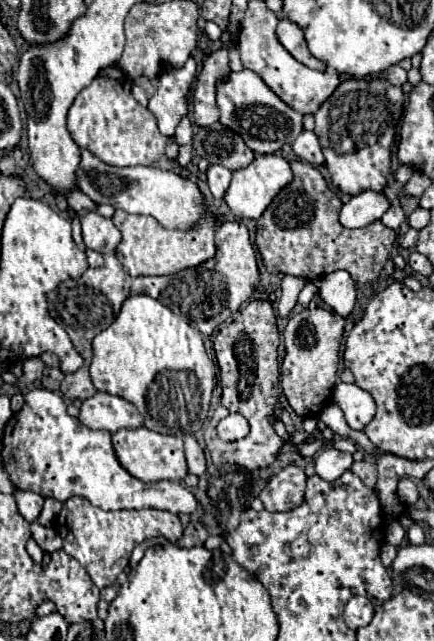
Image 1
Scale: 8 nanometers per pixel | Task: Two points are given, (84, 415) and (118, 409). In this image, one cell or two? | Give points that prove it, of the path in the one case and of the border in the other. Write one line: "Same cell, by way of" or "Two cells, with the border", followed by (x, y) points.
Same cell, by way of (119, 418)

